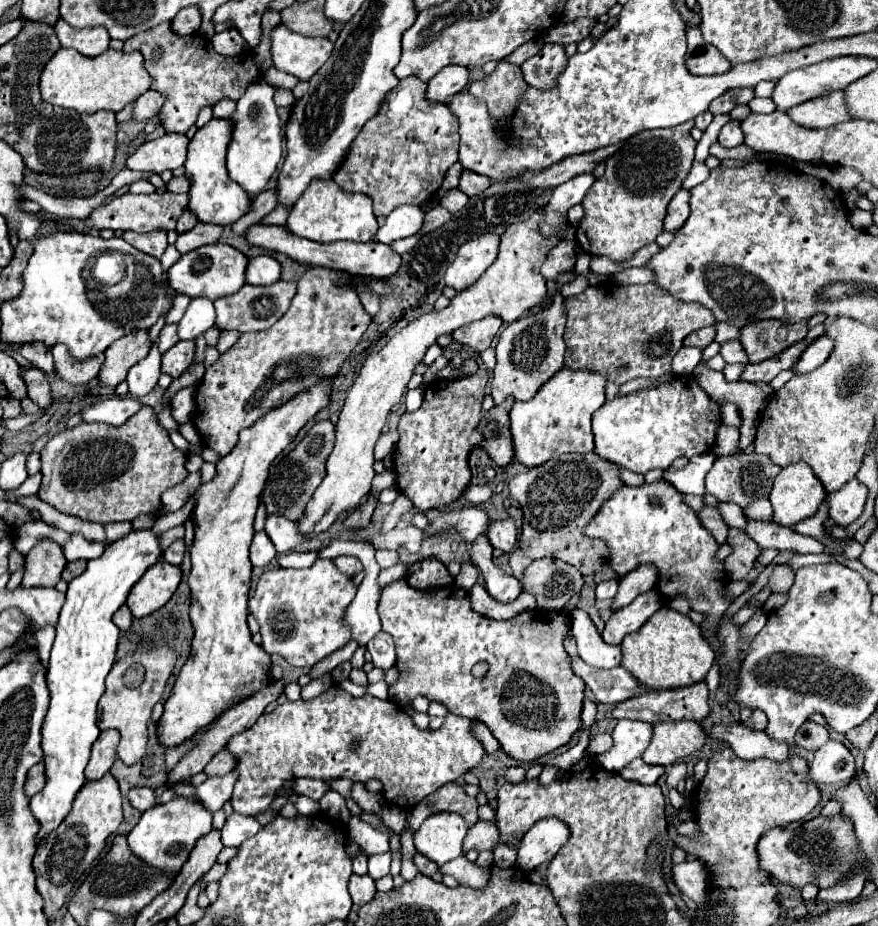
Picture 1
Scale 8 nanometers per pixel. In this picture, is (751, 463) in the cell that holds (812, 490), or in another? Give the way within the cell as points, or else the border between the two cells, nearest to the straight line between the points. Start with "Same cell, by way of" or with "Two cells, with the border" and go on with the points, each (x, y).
Two cells, with the border (768, 499), (768, 496), (770, 495), (772, 488), (774, 487), (774, 480), (776, 479), (776, 476), (778, 476), (778, 474), (782, 471), (782, 468)

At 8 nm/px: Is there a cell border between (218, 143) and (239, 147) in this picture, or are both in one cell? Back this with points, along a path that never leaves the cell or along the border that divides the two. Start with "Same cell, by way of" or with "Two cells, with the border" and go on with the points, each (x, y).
Two cells, with the border (232, 117), (234, 131), (226, 156), (228, 174), (249, 195)

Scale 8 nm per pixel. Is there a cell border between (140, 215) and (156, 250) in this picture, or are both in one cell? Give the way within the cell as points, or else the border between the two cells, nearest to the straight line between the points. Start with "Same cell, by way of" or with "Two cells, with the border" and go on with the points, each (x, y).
Two cells, with the border (124, 231), (133, 230), (134, 232), (139, 233), (148, 233), (152, 230), (157, 229), (167, 231)

